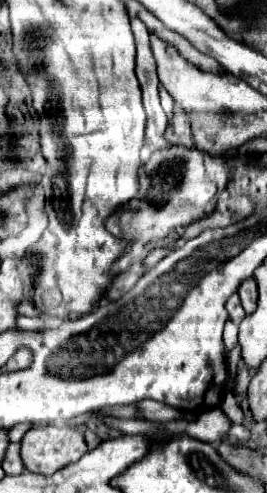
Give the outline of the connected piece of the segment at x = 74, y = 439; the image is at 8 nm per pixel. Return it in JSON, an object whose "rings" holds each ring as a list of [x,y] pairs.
{"rings":[[[42,426],[22,438],[22,460],[30,472],[54,474],[88,452],[84,432],[76,428]]]}

